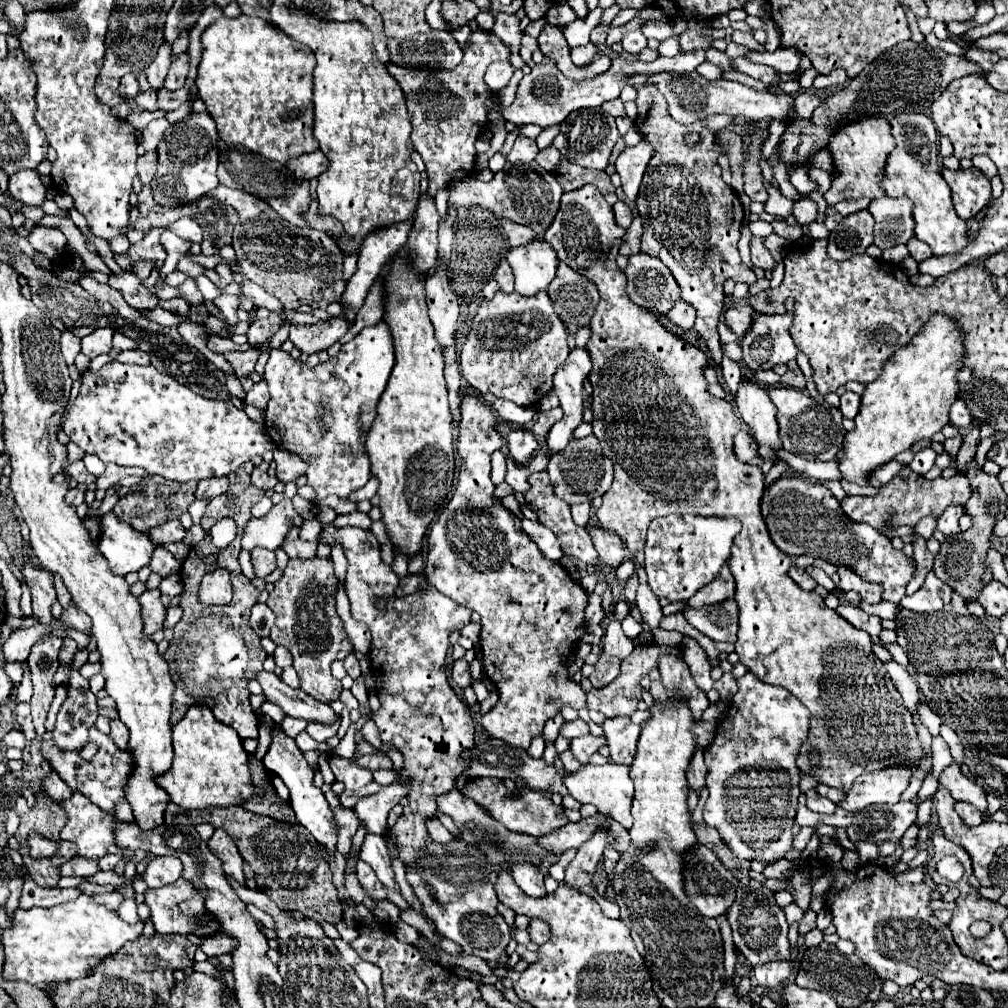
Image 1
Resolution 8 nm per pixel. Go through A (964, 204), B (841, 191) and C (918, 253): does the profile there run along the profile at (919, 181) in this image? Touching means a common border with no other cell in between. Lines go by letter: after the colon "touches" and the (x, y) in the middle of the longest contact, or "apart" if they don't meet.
A: touches (951, 197)
B: touches (888, 157)
C: touches (925, 243)

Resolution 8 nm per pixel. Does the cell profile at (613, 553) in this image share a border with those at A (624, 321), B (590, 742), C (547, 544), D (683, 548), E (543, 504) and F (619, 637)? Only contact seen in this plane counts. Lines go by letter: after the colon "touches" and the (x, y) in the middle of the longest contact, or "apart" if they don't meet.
A: touches (615, 533)
B: apart
C: apart
D: apart
E: touches (591, 544)
F: apart

